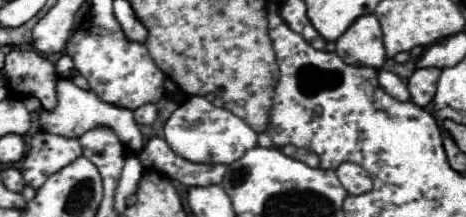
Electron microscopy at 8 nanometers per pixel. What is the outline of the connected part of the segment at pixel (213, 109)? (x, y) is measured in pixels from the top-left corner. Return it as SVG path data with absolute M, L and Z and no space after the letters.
M189 96L165 122L165 140L175 154L203 164L231 164L257 146L257 132L227 108L213 106L205 96Z

